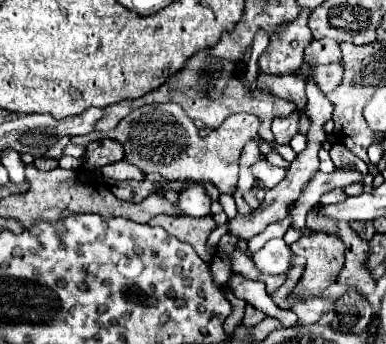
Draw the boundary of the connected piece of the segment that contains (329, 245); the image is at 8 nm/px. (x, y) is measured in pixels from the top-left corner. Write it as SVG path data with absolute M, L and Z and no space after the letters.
M303 235L291 245L291 251L307 261L302 277L291 293L295 299L319 297L331 283L337 281L339 271L343 269L345 245L335 235Z

